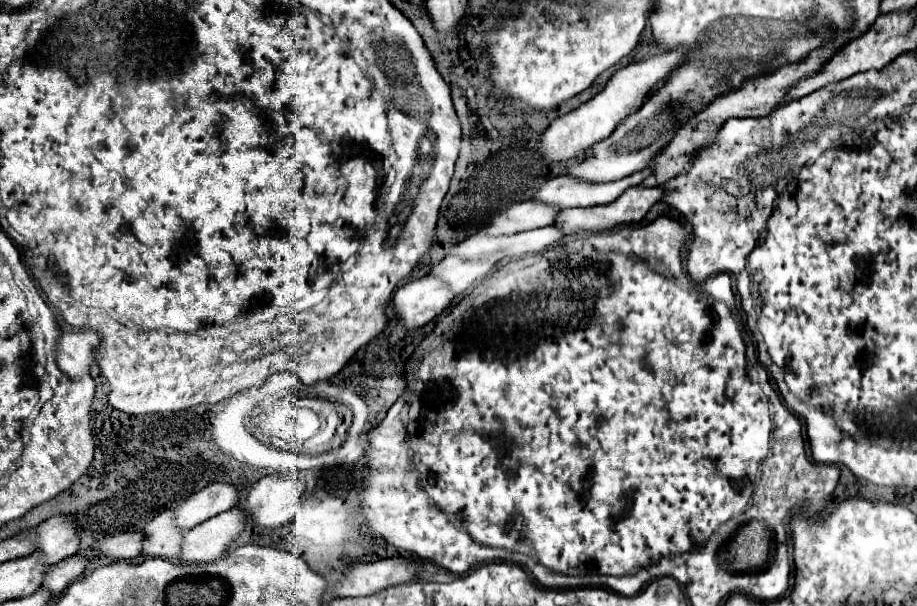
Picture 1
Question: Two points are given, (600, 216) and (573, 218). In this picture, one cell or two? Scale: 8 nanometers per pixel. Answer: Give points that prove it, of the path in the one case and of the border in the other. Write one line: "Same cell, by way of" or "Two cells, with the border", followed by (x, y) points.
Same cell, by way of (586, 218)

